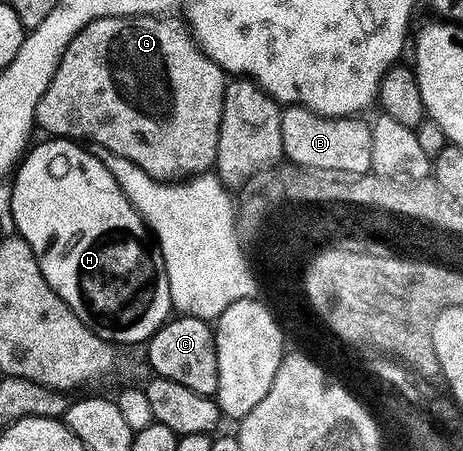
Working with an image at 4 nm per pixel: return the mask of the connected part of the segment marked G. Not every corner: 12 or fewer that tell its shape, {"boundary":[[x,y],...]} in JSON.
{"boundary":[[100,16],[38,129],[177,182],[217,163],[227,73],[180,19]]}

